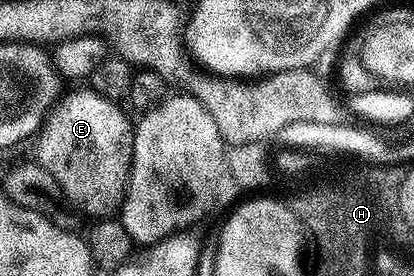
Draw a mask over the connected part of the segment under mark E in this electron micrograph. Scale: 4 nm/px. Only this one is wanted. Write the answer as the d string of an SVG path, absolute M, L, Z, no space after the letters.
M84 89L71 91L66 95L67 92L47 112L34 140L34 158L53 176L53 181L61 185L61 193L76 212L84 211L85 214L91 215L90 217L114 216L127 197L135 136L133 119L122 111L124 108L120 104L114 103L109 97L101 97L101 93L96 91Z

